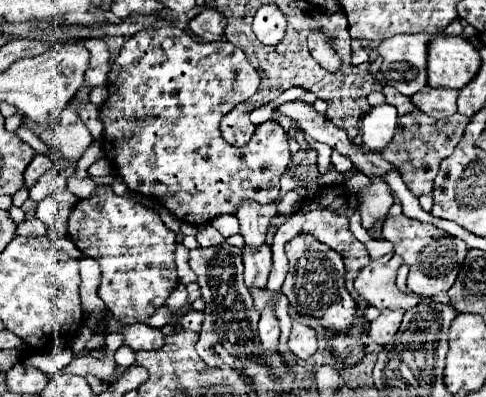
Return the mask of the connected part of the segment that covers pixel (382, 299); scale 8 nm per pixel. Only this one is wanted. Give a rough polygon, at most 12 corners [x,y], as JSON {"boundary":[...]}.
{"boundary":[[402,258],[370,260],[354,288],[378,310],[408,310],[416,294],[396,288]]}

